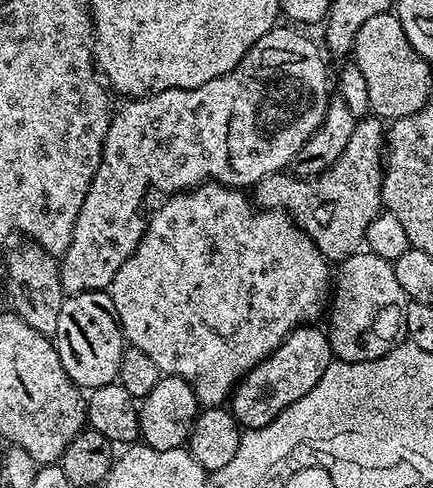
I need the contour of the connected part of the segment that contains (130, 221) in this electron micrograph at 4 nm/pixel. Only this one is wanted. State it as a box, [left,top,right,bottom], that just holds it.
[60,24,332,295]

